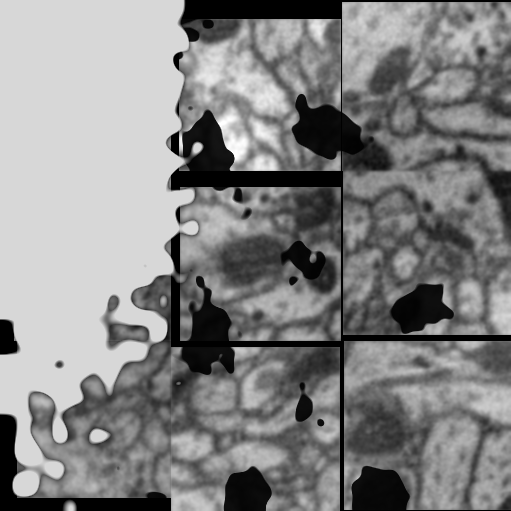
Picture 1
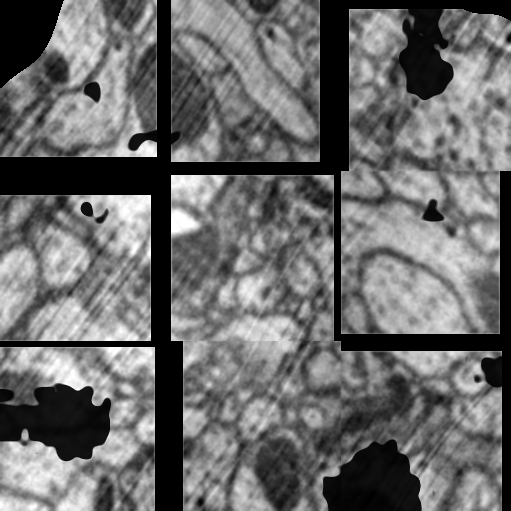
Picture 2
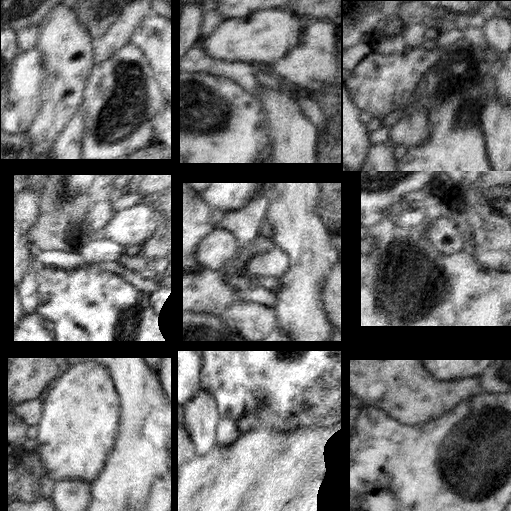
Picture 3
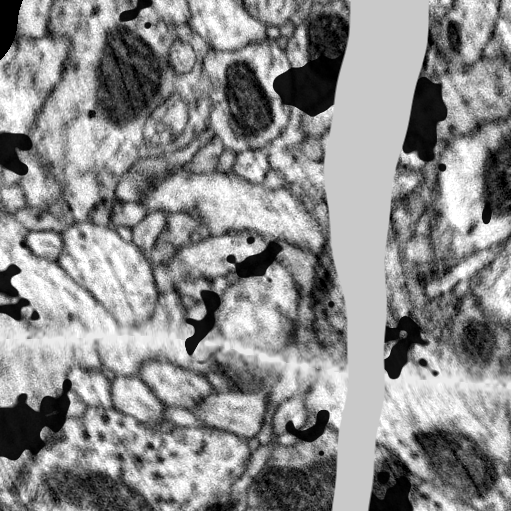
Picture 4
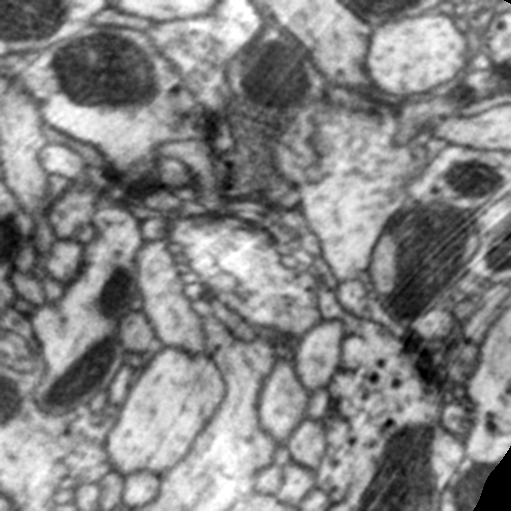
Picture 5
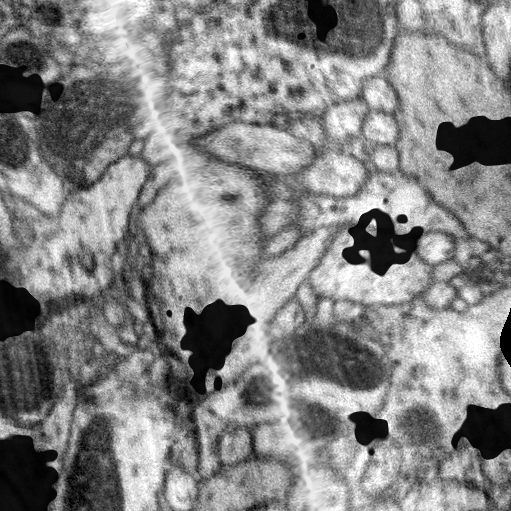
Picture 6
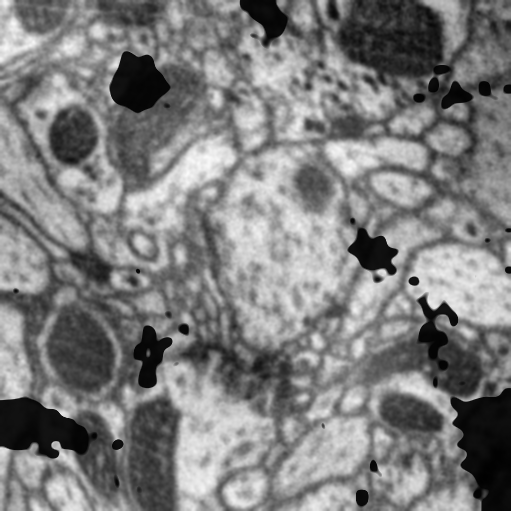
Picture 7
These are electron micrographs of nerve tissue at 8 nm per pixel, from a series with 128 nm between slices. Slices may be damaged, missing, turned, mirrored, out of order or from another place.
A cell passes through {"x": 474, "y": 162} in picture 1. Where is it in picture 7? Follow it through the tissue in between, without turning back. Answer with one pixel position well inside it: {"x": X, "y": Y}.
{"x": 462, "y": 281}

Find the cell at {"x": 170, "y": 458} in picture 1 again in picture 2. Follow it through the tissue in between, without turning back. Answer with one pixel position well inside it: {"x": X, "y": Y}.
{"x": 327, "y": 373}

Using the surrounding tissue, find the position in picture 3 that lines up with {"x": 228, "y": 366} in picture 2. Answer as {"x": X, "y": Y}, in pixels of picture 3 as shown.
{"x": 285, "y": 263}

